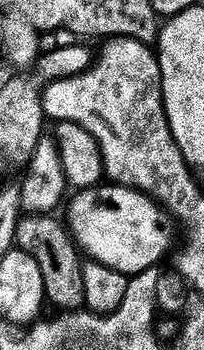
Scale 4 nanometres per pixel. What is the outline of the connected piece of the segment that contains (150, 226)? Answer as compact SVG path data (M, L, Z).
M125 184L113 185L107 190L99 189L98 198L93 198L90 192L77 195L79 198L70 206L70 214L74 217L72 234L77 245L85 253L87 250L93 261L134 276L149 271L153 267L150 265L169 248L171 219L150 195Z

